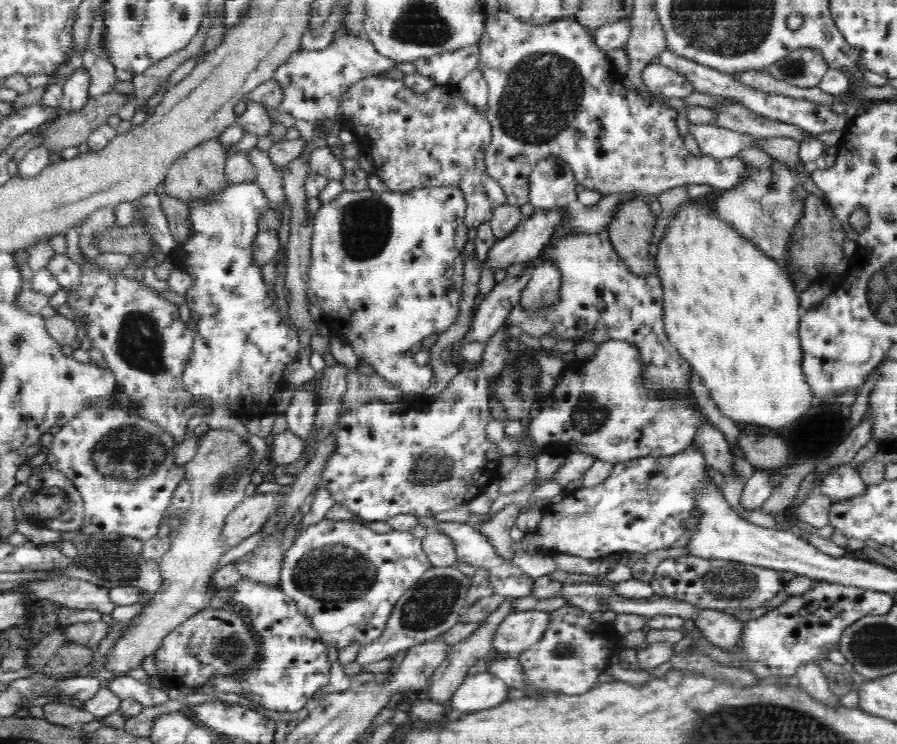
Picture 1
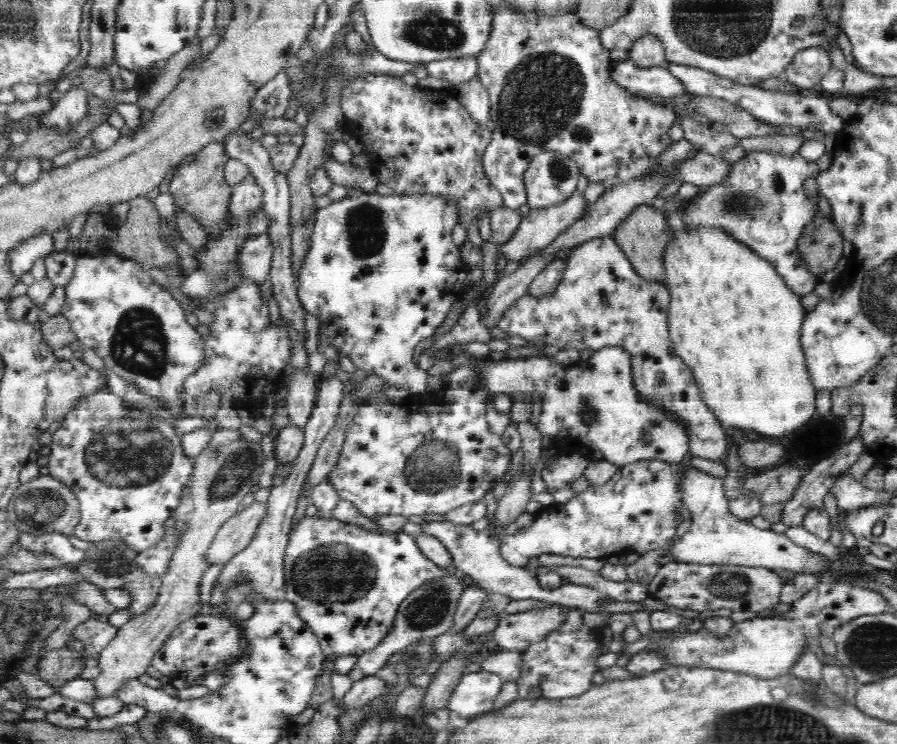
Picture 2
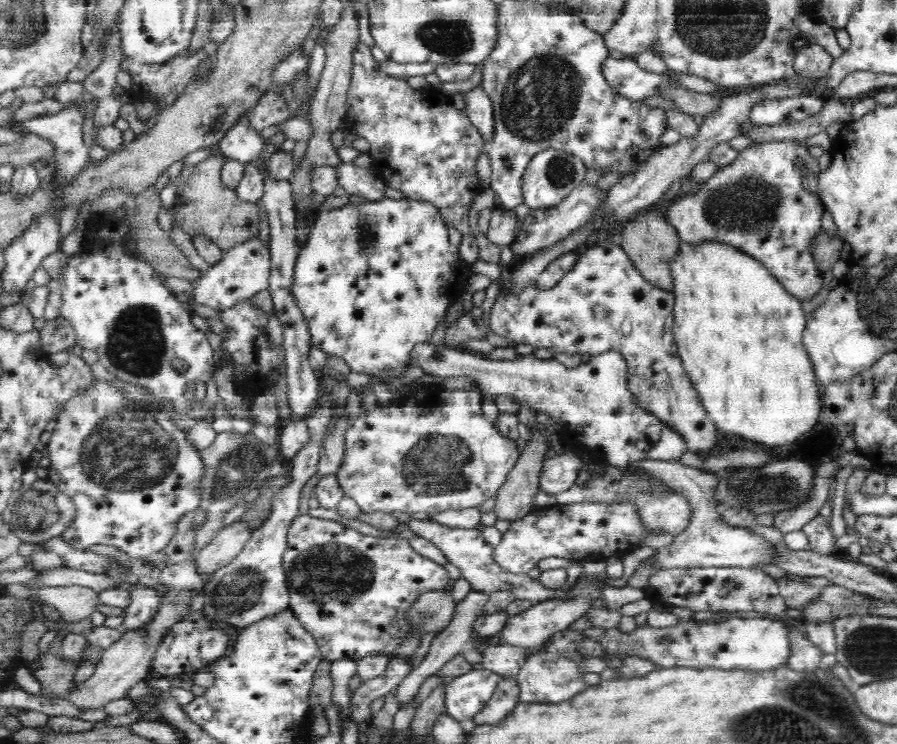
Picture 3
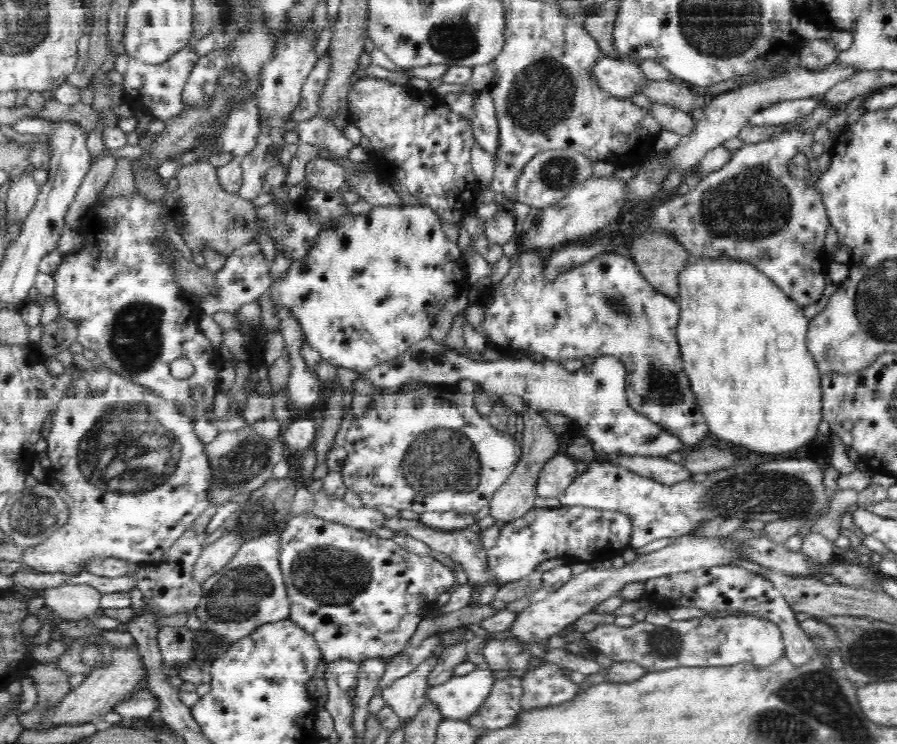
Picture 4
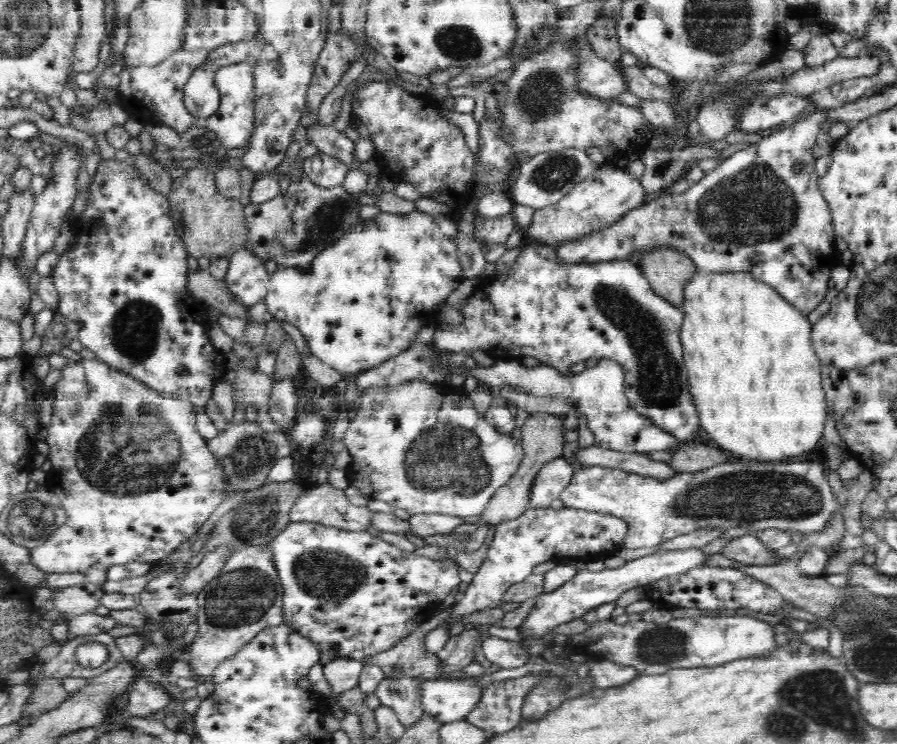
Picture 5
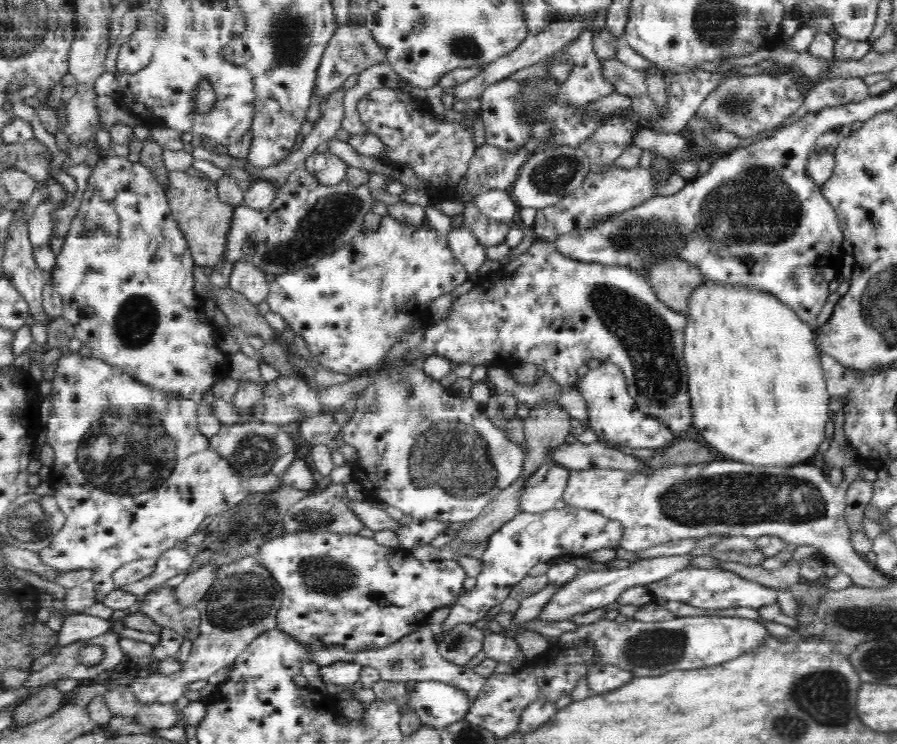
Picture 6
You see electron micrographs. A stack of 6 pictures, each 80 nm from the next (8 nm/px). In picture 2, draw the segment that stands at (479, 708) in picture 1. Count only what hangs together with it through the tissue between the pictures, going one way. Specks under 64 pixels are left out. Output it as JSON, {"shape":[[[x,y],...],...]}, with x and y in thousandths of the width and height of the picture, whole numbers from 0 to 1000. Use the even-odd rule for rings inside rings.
{"shape":[[[538,899],[517,905],[501,934],[498,954],[522,968],[540,962],[547,954],[548,944],[553,933],[557,931],[561,919],[562,915],[556,907]]]}

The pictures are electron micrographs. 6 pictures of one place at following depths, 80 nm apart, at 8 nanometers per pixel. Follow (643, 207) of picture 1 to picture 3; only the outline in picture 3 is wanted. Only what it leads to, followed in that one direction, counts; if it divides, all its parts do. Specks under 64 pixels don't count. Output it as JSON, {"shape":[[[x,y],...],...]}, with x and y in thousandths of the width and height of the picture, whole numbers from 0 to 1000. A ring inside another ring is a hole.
{"shape":[[[722,288],[715,296],[706,293],[688,323],[691,333],[703,347],[707,358],[717,368],[719,375],[722,375],[722,379],[726,379],[734,388],[750,395],[753,382],[749,359],[754,345],[760,340],[760,333],[757,331],[754,309],[737,294],[727,288]]]}

